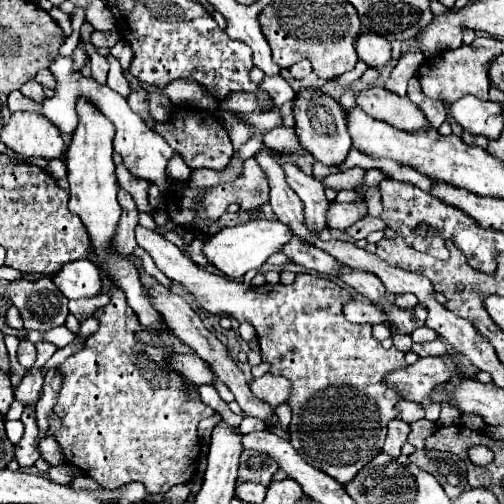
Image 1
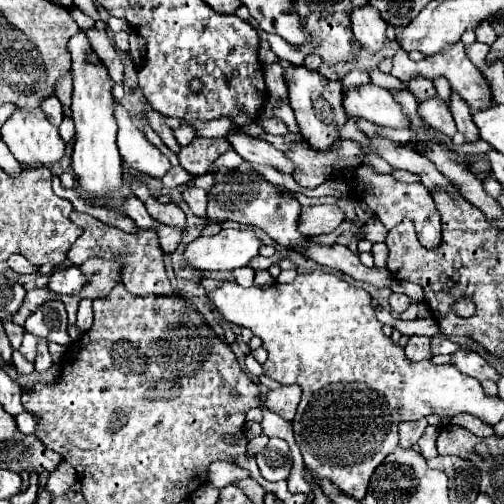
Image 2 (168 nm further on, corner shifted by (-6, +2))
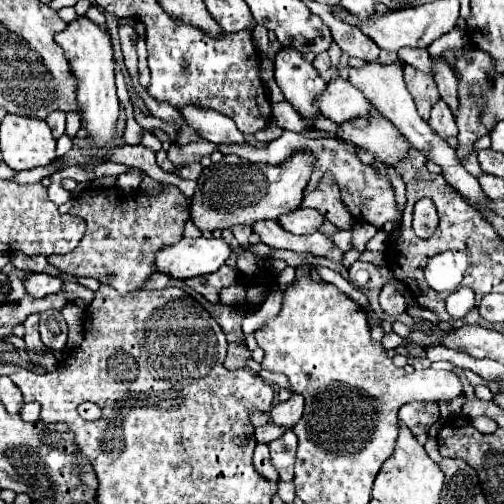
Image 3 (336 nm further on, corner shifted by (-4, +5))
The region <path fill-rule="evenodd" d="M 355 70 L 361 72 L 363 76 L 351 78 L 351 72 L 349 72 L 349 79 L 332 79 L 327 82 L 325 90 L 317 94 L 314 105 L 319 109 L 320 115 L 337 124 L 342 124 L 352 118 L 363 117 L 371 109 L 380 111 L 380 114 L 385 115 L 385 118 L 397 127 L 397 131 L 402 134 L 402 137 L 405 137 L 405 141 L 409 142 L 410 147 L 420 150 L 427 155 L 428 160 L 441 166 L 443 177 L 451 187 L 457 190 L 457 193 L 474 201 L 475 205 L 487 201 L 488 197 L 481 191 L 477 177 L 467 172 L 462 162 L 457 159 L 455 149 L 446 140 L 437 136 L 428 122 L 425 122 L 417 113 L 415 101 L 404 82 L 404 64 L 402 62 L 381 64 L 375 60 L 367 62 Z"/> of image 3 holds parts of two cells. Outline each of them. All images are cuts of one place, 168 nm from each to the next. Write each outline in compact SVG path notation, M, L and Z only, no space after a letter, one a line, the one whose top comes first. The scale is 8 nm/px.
M375 60L367 62L360 68L355 68L355 70L361 72L363 76L361 78L351 78L351 72L349 72L349 82L364 94L366 101L369 101L374 109L380 111L380 114L385 115L385 118L397 127L397 131L402 134L402 137L405 137L405 141L409 142L410 147L420 150L427 155L428 160L441 166L442 175L447 183L455 188L462 197L474 201L475 205L487 201L488 197L481 191L477 177L467 172L462 162L457 159L455 149L446 140L437 136L428 122L425 122L417 113L415 101L404 82L404 64L402 62L381 64L381 62Z
M336 78L327 82L327 87L317 94L314 105L319 109L320 115L337 124L360 118L368 114L374 107L355 88L349 79Z

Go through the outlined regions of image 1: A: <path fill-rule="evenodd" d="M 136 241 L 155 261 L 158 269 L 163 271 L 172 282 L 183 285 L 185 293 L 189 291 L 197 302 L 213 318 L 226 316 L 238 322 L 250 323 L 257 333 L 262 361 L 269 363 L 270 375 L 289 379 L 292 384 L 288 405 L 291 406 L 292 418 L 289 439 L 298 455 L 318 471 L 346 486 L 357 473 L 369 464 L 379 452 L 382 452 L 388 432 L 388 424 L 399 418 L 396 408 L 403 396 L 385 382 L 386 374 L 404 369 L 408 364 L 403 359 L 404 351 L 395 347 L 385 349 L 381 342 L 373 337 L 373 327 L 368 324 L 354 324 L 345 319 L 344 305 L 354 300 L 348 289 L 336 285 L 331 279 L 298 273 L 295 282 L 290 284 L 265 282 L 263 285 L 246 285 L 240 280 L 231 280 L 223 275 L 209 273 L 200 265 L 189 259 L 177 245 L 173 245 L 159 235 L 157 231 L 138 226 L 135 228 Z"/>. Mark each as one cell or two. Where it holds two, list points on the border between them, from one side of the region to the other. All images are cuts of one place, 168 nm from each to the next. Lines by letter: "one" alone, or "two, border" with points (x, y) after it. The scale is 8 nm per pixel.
A: one

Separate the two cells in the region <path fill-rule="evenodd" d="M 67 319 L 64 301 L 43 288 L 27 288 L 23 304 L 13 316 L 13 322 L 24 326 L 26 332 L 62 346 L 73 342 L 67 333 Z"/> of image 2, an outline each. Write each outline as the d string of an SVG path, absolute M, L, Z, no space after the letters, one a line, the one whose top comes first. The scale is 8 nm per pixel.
M29 289L26 290L25 300L19 311L13 316L13 322L17 325L24 326L24 323L29 316L39 308L42 303L50 301L50 298L54 298L56 295L53 291L46 289Z
M59 296L50 298L33 312L24 323L26 332L37 335L46 341L55 342L62 346L72 344L67 333L68 316L64 301Z

